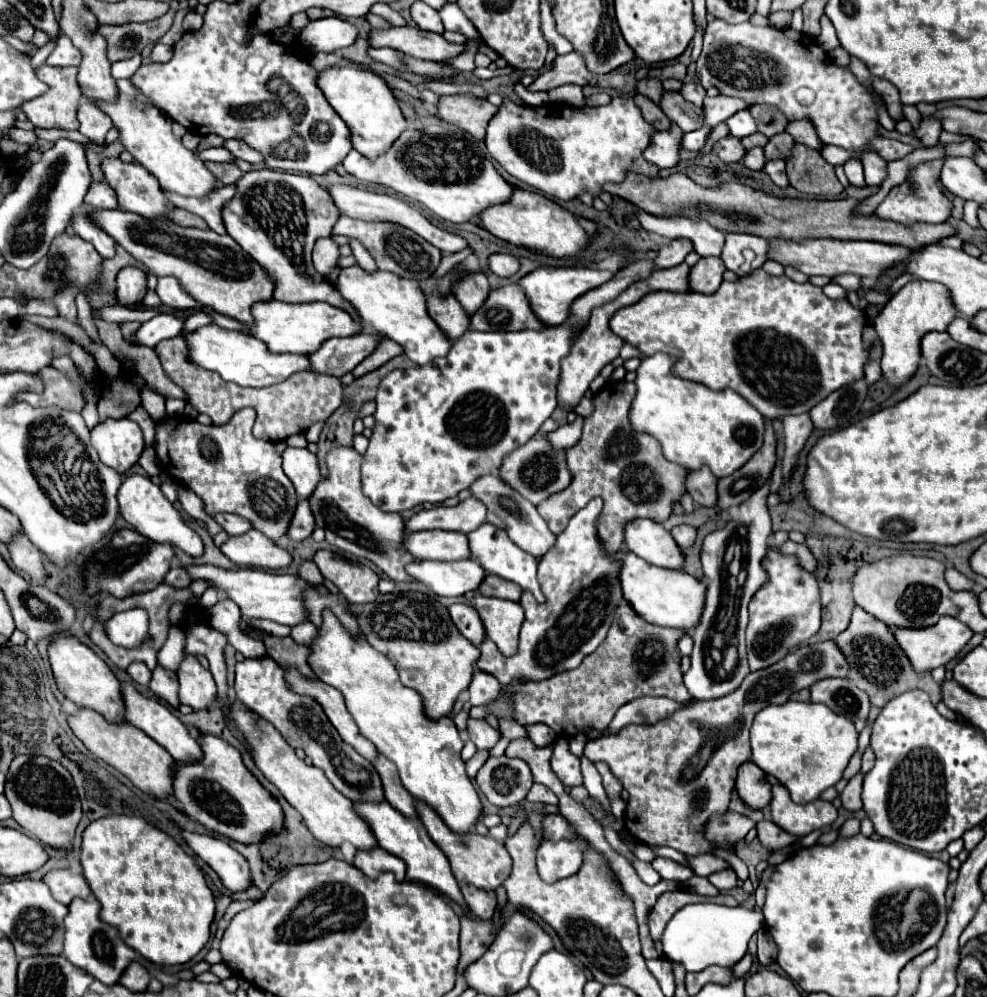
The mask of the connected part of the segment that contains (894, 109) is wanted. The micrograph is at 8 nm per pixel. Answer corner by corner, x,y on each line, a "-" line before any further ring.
872,78
872,86
876,90
876,94
880,94
886,102
886,108
888,108
888,114
892,118
896,118
896,114
902,116
902,102
900,102
900,94
898,90
888,82
888,80
880,80
880,78

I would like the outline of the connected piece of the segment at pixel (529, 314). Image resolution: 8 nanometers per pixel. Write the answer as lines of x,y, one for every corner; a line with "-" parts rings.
518,284
490,292
484,306
470,318
470,326
480,332
518,332
544,330
544,322
532,312
528,298

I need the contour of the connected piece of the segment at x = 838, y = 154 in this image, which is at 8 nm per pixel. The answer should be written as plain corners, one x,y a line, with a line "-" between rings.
824,146
822,148
822,156
824,156
824,160
828,160
832,166
844,166
848,160
852,160
852,158
856,158
856,160
860,160
860,154
858,152
850,152
850,150
844,150
844,148
840,148
840,146

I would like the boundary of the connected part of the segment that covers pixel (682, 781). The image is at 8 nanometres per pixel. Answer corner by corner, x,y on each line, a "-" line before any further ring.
832,640
820,642
820,644
808,644
800,646
798,650
790,652
786,658
776,662
770,668
756,670
744,678
744,682
730,692
724,698
716,700
704,700
704,702
692,702
690,706
684,706
682,710
676,710
668,718
662,718
656,724
648,726
626,726
616,736
602,736
598,740
588,740
584,746
584,756
592,762
604,760
612,768
614,776
624,784
624,790
630,794
626,814
624,814
624,826
636,842
648,844
648,846
670,846
686,856
700,856
710,854
716,850
716,846
704,838
704,824
710,816
720,816
728,812
730,794
736,784
738,768
750,760
750,746
748,746
748,732
754,720
754,714
758,714
762,708
772,704
784,704
792,692
798,692
802,688
810,688
812,682
818,682
820,678
848,678
848,664
844,662
844,656
840,650
836,650
836,644

